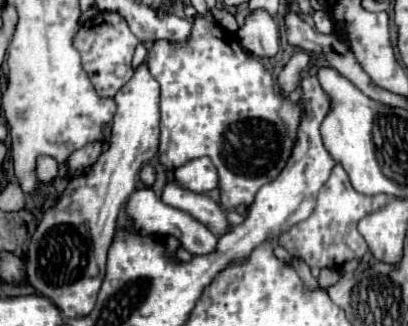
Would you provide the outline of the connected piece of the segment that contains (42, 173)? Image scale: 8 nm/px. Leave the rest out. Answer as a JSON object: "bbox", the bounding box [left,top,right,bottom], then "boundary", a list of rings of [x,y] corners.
{"bbox":[37,158,57,184],"boundary":[[[39,158],[37,160],[37,176],[43,184],[53,184],[57,178],[57,162],[53,158]]]}

